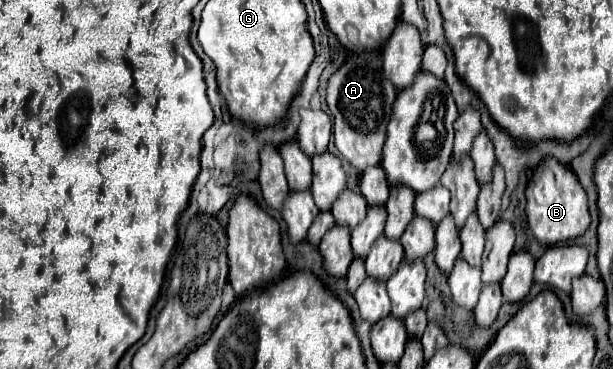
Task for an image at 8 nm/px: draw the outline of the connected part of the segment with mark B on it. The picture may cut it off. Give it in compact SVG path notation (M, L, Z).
M545 158L535 168L535 176L527 184L525 198L525 214L529 228L541 244L557 244L579 238L591 224L591 216L587 210L587 194L583 186L579 184L575 172L569 166L561 164L557 158Z

